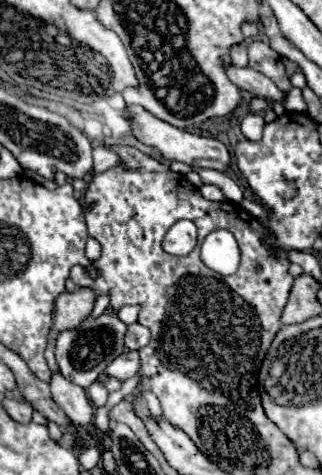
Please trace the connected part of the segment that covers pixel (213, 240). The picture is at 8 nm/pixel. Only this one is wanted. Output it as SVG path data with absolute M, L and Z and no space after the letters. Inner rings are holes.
M214 231L202 241L202 261L220 275L232 275L240 263L240 249L230 231Z

